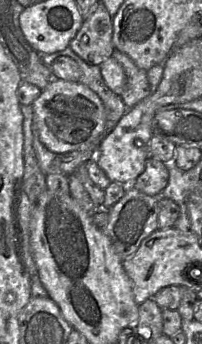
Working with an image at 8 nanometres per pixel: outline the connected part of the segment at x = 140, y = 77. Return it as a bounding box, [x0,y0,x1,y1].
[112,48,152,109]

